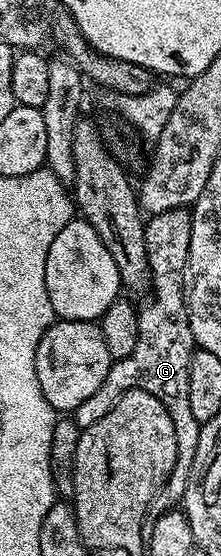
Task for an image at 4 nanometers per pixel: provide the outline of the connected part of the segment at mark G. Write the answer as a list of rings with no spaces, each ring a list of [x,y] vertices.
[[[186,207],[169,209],[165,213],[152,215],[145,223],[145,249],[147,250],[147,270],[149,272],[149,296],[151,300],[139,307],[137,317],[137,345],[129,357],[114,360],[97,393],[85,401],[73,413],[76,423],[86,425],[101,421],[109,409],[127,391],[136,387],[142,391],[153,393],[165,409],[169,409],[169,417],[173,417],[173,429],[177,433],[177,461],[173,465],[173,473],[165,481],[162,494],[167,495],[166,506],[171,509],[178,508],[185,497],[185,489],[189,485],[189,469],[193,469],[193,457],[197,453],[197,441],[199,440],[200,423],[197,417],[193,417],[193,408],[189,406],[189,365],[195,356],[196,345],[193,337],[193,329],[189,325],[189,313],[187,312],[187,292],[185,290],[185,272],[189,261],[189,233],[191,232],[191,213]]]

